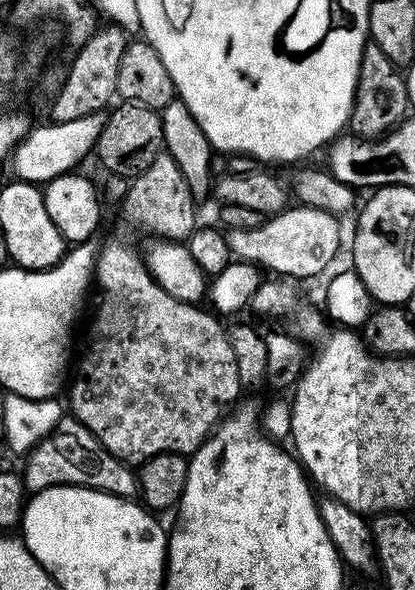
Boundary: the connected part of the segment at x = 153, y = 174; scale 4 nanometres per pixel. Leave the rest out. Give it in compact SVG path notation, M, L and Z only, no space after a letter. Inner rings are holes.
M167 152L160 153L160 155L158 155L154 160L154 164L150 164L150 168L146 168L146 172L142 172L139 176L137 176L137 178L131 179L129 186L132 187L130 187L124 194L124 218L126 221L133 222L138 229L145 230L146 233L152 234L148 236L155 236L160 240L188 240L192 237L193 231L196 230L198 226L198 222L196 222L196 210L198 210L198 206L197 203L192 200L192 193L186 184L186 176L182 176L180 166L178 164L174 164L174 160L167 154Z

